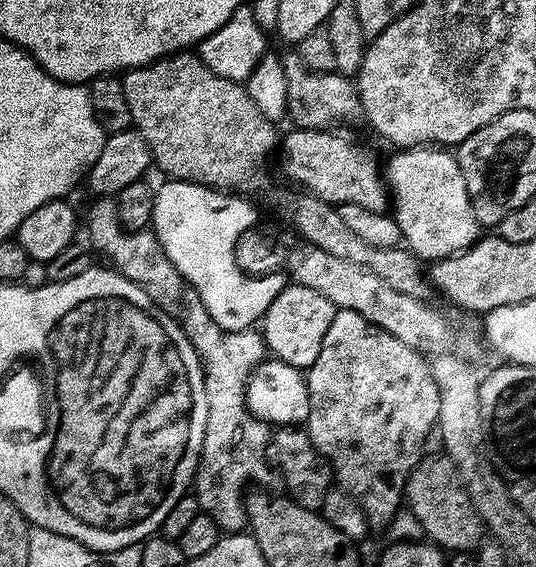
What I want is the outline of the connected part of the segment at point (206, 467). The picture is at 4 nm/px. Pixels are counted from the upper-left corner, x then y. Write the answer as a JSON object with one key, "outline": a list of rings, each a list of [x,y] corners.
{"outline":[[[96,199],[88,209],[88,237],[92,240],[91,248],[97,254],[105,257],[107,264],[116,272],[120,273],[130,283],[142,287],[146,295],[159,309],[170,319],[178,323],[178,327],[190,339],[194,351],[200,357],[200,364],[204,367],[204,390],[206,391],[206,431],[202,435],[202,451],[200,461],[196,464],[196,475],[194,478],[194,495],[200,501],[200,508],[211,517],[216,528],[221,531],[240,531],[245,528],[248,520],[246,508],[246,490],[248,484],[253,481],[253,486],[263,487],[268,491],[276,491],[281,488],[280,474],[268,463],[266,456],[268,452],[268,439],[270,426],[266,421],[260,421],[248,410],[248,399],[246,391],[250,375],[256,366],[266,357],[266,346],[264,338],[255,328],[250,329],[223,329],[210,319],[210,311],[202,303],[198,291],[194,291],[192,284],[177,271],[174,263],[162,251],[162,243],[158,243],[155,233],[151,228],[142,231],[126,231],[120,226],[118,211],[115,200]]]}

